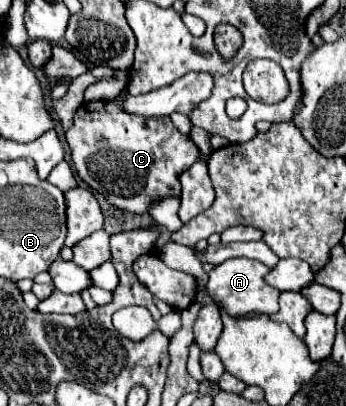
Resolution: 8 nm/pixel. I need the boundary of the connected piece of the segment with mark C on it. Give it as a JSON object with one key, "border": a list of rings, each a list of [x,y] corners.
{"border":[[[111,101],[83,103],[77,111],[75,125],[67,131],[67,143],[71,147],[71,157],[77,175],[93,191],[101,193],[111,205],[131,213],[145,213],[149,209],[149,203],[157,197],[181,195],[179,175],[199,159],[199,149],[195,147],[191,137],[181,135],[169,117],[145,119],[145,117],[129,115],[121,109],[121,105],[113,105]]]}

